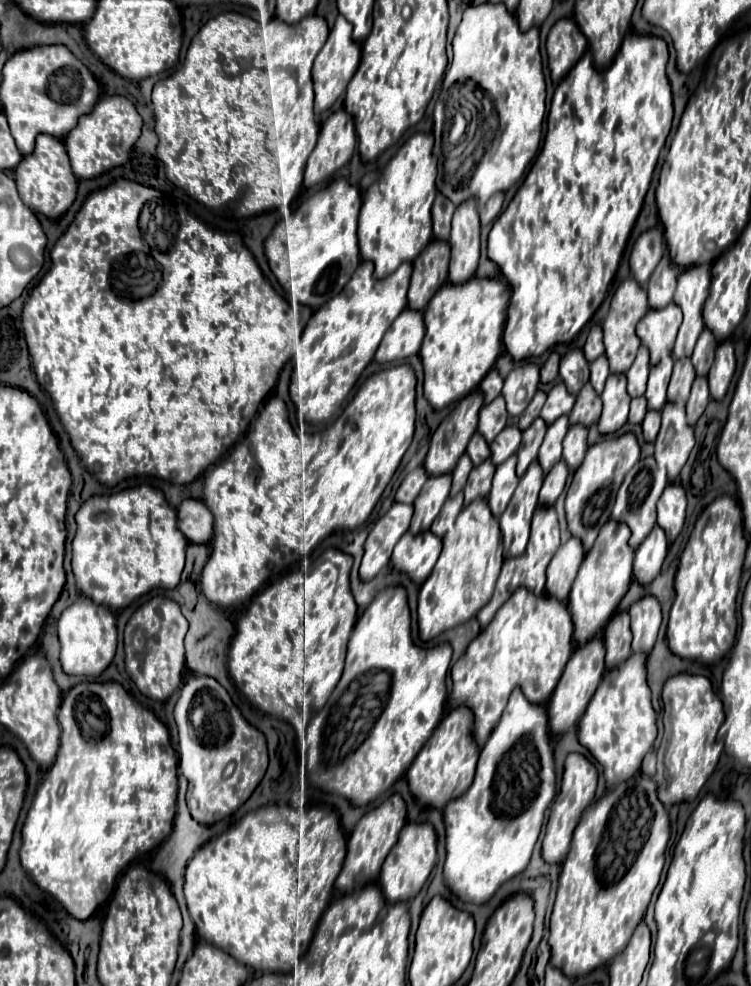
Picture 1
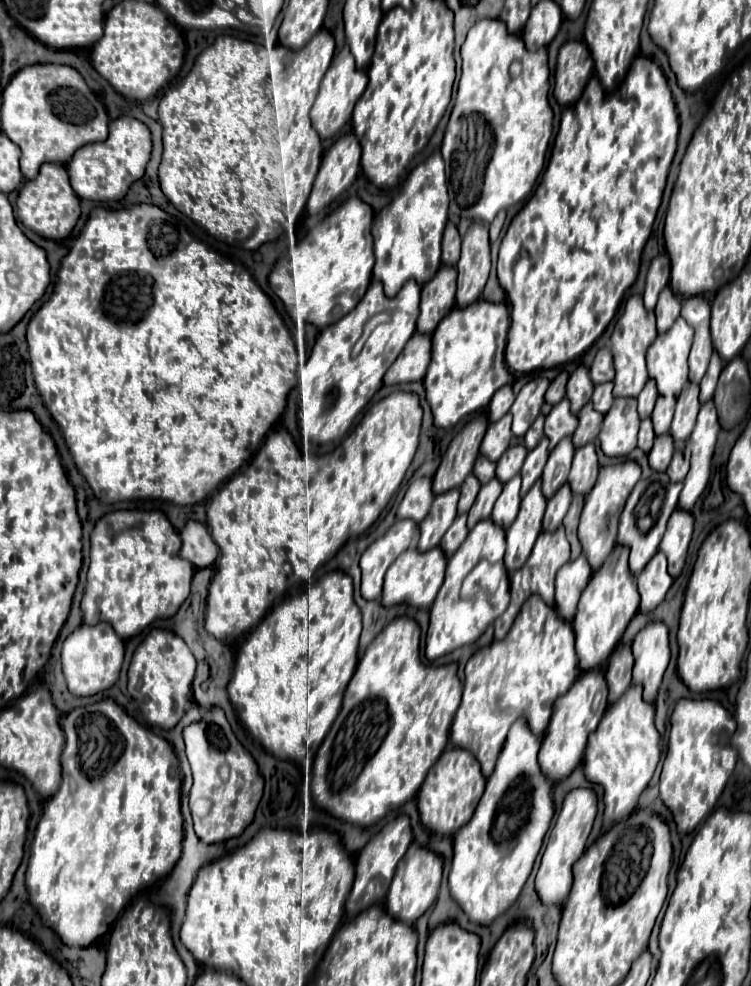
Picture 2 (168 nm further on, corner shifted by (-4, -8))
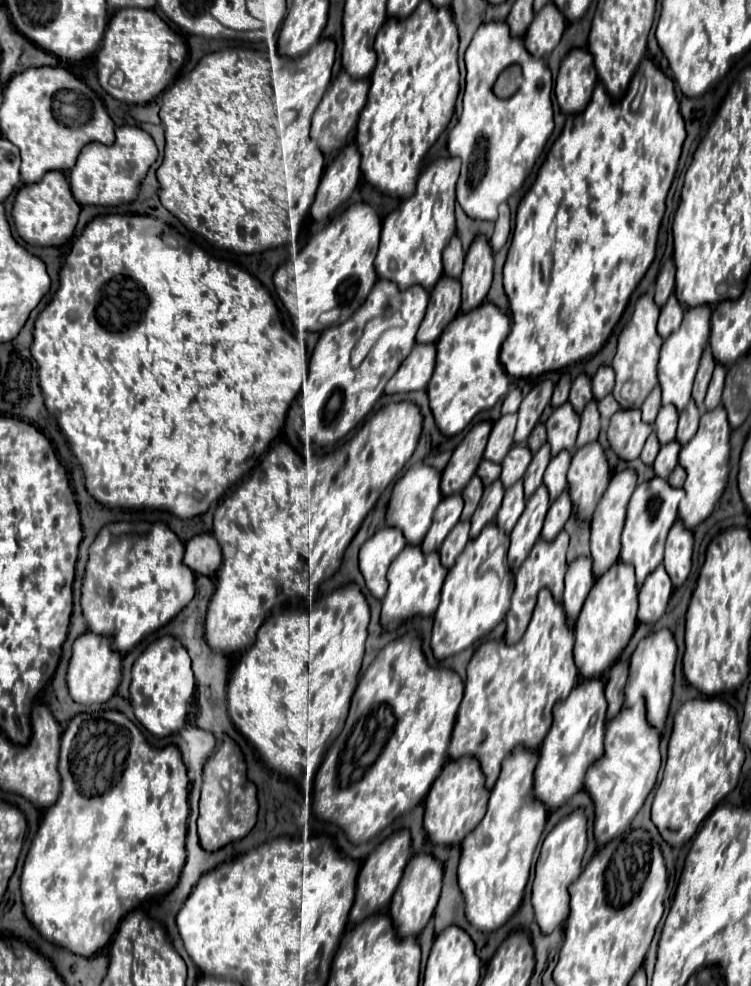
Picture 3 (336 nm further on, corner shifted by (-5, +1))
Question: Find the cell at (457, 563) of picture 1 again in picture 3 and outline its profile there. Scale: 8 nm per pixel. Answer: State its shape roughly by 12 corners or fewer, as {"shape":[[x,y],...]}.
{"shape":[[488,524],[448,570],[432,630],[438,660],[504,620],[510,539]]}

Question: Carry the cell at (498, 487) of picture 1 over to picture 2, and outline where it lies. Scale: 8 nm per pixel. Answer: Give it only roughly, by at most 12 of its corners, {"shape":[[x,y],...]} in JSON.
{"shape":[[521,475],[503,485],[493,515],[495,525],[511,527],[521,503]]}

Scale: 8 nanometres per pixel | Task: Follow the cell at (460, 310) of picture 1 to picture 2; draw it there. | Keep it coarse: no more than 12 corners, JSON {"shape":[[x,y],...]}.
{"shape":[[479,301],[431,335],[437,427],[509,383],[509,309]]}

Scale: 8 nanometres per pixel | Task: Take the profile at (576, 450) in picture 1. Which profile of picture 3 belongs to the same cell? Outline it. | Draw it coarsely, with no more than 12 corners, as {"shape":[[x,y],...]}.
{"shape":[[598,442],[576,450],[568,470],[570,498],[592,518],[608,462]]}

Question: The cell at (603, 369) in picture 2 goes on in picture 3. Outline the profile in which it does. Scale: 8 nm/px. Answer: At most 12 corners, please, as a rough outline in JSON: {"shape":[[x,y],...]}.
{"shape":[[600,366],[592,376],[596,400],[612,392],[614,370]]}

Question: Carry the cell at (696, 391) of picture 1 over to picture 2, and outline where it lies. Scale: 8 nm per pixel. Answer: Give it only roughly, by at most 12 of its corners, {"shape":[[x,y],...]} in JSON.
{"shape":[[713,401],[699,411],[683,449],[689,473],[679,509],[691,511],[711,479],[719,421]]}

